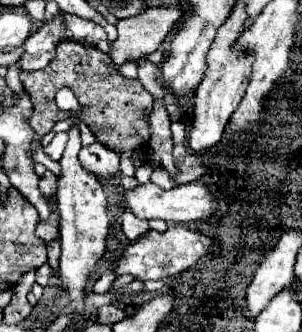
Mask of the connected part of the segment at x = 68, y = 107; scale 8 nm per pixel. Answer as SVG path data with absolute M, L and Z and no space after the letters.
M62 87L58 93L56 93L56 105L64 111L74 111L74 109L80 109L80 103L76 101L74 93L68 89L68 87Z

